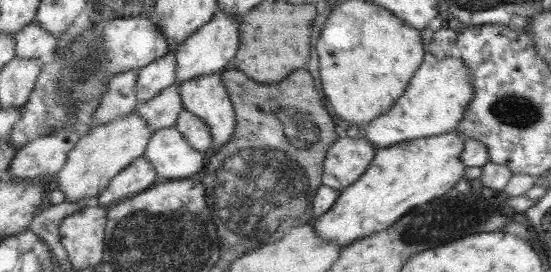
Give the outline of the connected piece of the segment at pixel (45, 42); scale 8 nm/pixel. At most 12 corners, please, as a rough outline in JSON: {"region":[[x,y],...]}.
{"region":[[40,21],[16,34],[17,56],[52,61],[59,40]]}

